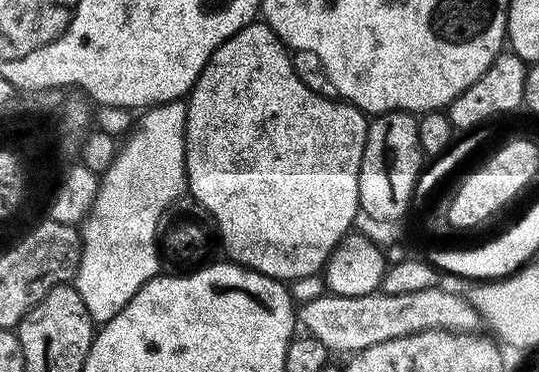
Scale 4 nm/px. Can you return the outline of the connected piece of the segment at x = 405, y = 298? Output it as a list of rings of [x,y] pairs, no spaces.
[[[437,286],[416,292],[390,295],[383,292],[366,296],[348,297],[325,292],[297,309],[297,321],[314,337],[326,345],[329,353],[360,353],[386,340],[417,334],[420,331],[448,330],[456,333],[475,333],[482,319],[467,297]]]

